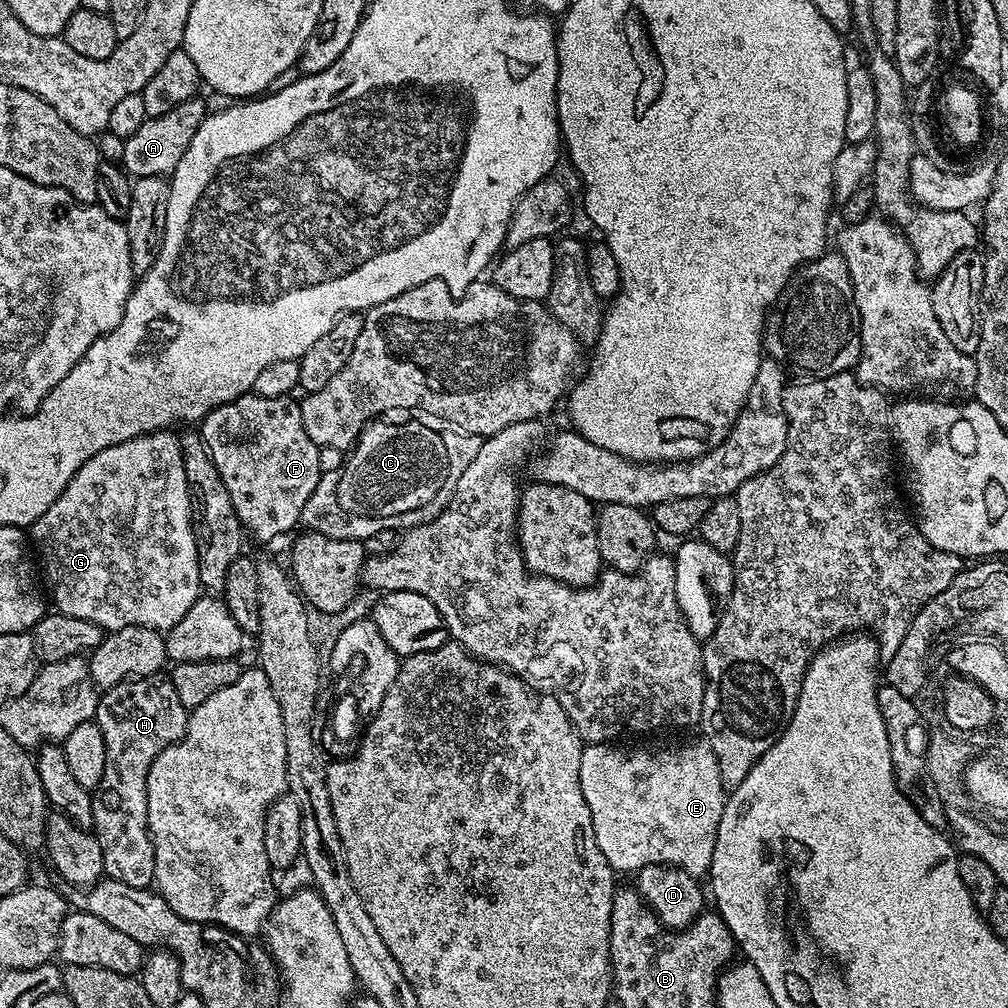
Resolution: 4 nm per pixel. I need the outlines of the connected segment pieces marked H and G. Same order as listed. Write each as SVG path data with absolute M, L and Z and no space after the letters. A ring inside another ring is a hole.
M167 675L137 676L130 680L121 680L107 689L108 692L96 702L94 722L102 730L106 742L106 770L102 770L102 782L98 782L92 793L92 827L98 846L102 846L102 866L104 876L117 880L126 886L152 888L154 884L154 842L148 833L148 799L146 782L150 766L162 750L178 743L188 729L189 709L182 706L178 690L174 690Z
M168 430L151 432L94 454L74 478L70 478L54 506L31 524L30 540L36 543L44 576L48 579L48 592L56 603L55 611L70 618L86 618L86 622L94 622L108 632L117 632L126 626L167 630L182 622L186 610L200 599L201 564L196 546L190 546L194 554L188 552L188 556L192 558L186 560L186 554L176 556L178 562L194 564L194 578L182 576L180 584L170 584L170 596L110 596L120 594L110 590L140 590L136 580L150 580L144 572L148 566L142 564L142 560L152 560L160 566L164 558L162 552L148 556L150 544L156 548L160 540L162 548L162 540L174 540L174 506L192 502L180 441L172 435ZM138 472L146 476L162 472L164 478L142 482Z

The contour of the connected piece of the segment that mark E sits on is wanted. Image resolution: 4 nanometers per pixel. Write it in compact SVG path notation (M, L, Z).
M616 742L607 744L590 744L582 754L582 766L578 770L578 778L582 782L582 798L586 798L586 806L590 806L590 818L594 822L594 838L598 842L598 850L610 862L617 873L635 874L651 864L669 864L671 868L686 870L686 874L697 878L707 877L714 858L714 842L718 838L718 822L722 822L722 810L726 793L722 786L722 774L718 774L718 758L714 758L714 750L706 742L688 744L685 748L676 748L673 752L647 752L644 748L619 748Z

